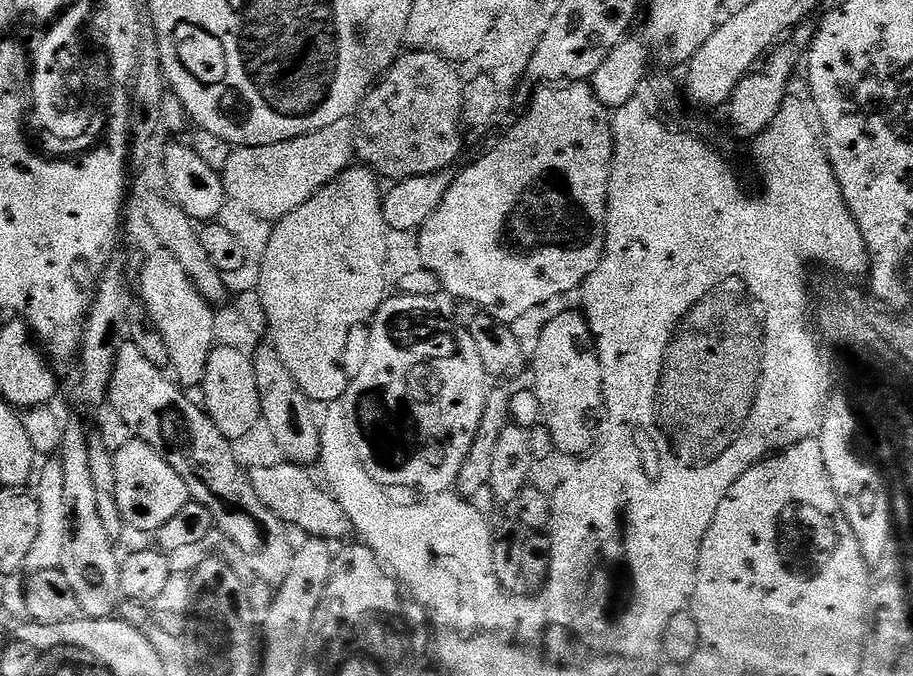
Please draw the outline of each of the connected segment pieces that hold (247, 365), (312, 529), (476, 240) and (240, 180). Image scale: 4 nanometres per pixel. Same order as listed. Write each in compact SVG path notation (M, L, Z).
M224 344L213 347L202 381L204 388L204 400L202 407L208 417L222 430L222 434L229 438L236 436L246 437L261 423L258 383L255 377L253 357L248 352L244 353L240 348L231 348Z
M283 462L284 464L260 464L254 471L256 493L262 503L274 514L278 514L289 525L301 528L312 538L333 538L344 536L350 532L346 510L329 492L327 487L315 475L311 476L309 469L301 463Z
M565 82L559 86L540 86L532 96L524 117L489 150L480 156L469 168L456 172L452 177L452 185L445 192L441 204L418 229L421 265L438 274L441 289L445 293L456 296L457 301L465 300L477 304L495 320L513 322L527 317L534 306L554 296L563 297L564 292L575 293L583 285L585 278L596 271L600 258L604 253L604 223L608 209L608 183L612 169L612 116L609 109L598 100L588 82Z
M347 119L286 142L257 148L237 147L230 152L222 171L227 199L260 220L278 221L298 210L315 192L348 169L357 155L356 138L357 129Z

